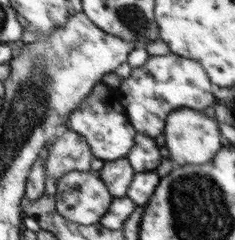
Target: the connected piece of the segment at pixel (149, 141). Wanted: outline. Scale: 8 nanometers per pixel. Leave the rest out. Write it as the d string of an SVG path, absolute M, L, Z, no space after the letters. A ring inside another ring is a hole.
M138 132L134 137L134 146L130 149L127 158L135 173L154 172L163 159L155 139Z

